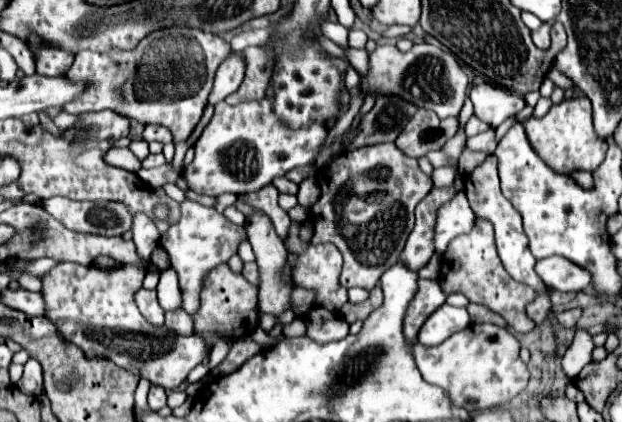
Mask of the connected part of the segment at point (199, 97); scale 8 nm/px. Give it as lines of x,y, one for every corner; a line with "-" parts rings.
182,25
152,31
132,51
110,49
102,55
80,51
66,77
76,83
86,83
86,89
66,103
64,111
98,113
110,109
142,125
162,125
170,129
174,143
182,143
198,125
208,105
216,69
228,55
230,47
222,37

